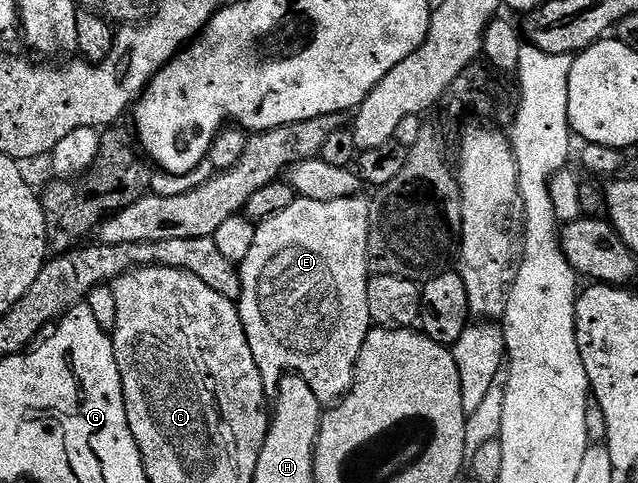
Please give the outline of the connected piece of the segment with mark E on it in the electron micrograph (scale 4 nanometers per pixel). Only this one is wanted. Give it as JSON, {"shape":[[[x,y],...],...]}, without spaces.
{"shape":[[[357,195],[333,201],[300,197],[286,211],[259,222],[254,243],[246,259],[239,262],[242,292],[238,302],[240,318],[254,351],[254,363],[262,375],[265,390],[274,391],[285,375],[295,375],[310,383],[321,406],[339,402],[352,389],[358,355],[374,327],[366,291],[370,280],[368,264],[369,202]]]}

